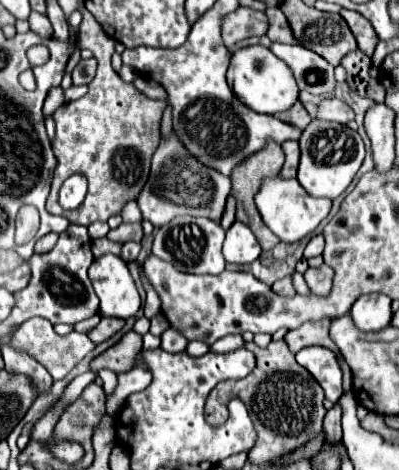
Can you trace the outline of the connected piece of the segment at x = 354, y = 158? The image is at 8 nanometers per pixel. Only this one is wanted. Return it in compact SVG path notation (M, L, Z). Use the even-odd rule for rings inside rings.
M313 119L303 131L299 145L301 145L301 163L297 179L305 187L305 191L313 197L327 197L327 199L339 197L349 187L349 183L353 181L355 173L359 171L365 159L365 145L359 133L335 121Z

